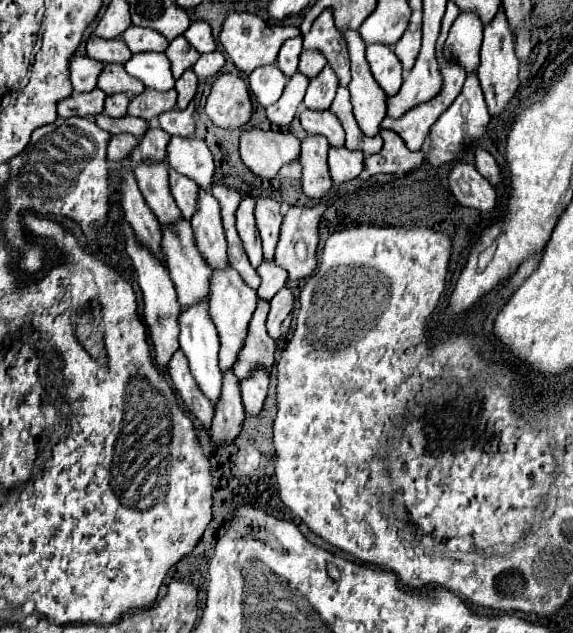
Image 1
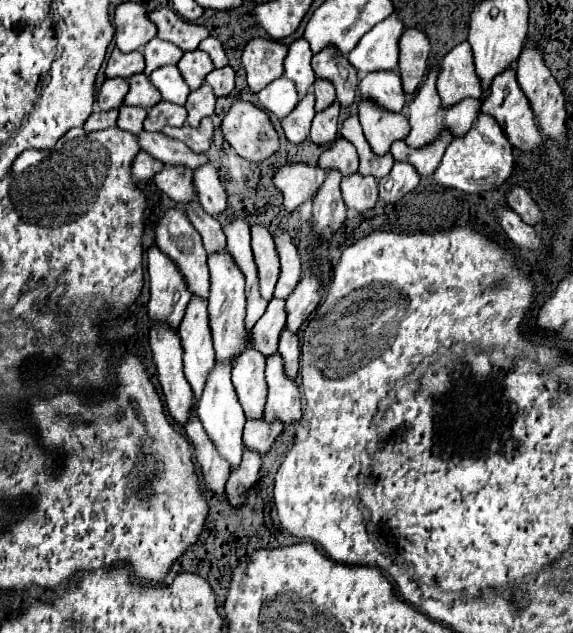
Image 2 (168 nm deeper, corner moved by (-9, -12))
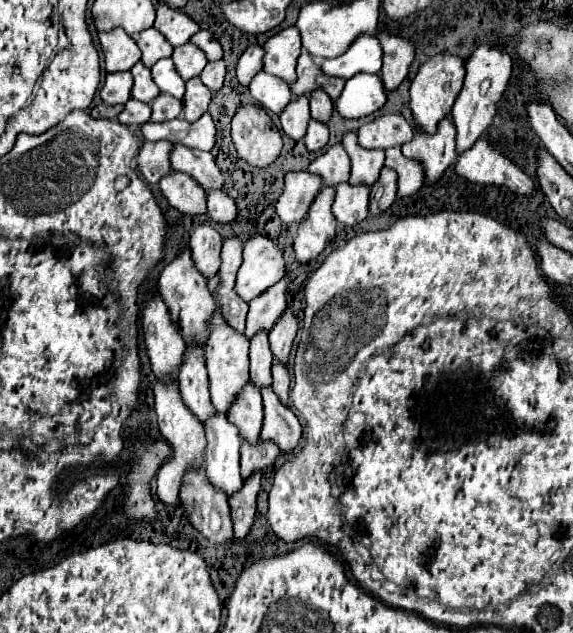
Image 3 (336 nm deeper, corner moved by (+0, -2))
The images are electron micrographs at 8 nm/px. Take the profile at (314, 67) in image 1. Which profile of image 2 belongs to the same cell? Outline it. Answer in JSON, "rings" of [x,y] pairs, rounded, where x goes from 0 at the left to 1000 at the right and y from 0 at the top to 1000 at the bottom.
{"rings":[[[551,126],[548,148],[551,148],[551,177],[569,174],[586,158],[586,145],[572,126]]]}

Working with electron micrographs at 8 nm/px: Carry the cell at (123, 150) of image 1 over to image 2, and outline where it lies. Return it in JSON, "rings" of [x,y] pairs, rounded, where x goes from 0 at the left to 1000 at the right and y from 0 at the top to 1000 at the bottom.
{"rings":[[[244,240],[230,259],[230,278],[237,284],[265,284],[272,272],[279,272],[279,265],[286,265],[279,253],[272,253],[269,246],[258,246],[258,240]]]}

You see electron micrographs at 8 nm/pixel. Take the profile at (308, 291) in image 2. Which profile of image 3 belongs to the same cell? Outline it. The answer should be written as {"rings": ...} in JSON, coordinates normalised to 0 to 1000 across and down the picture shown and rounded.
{"rings":[[[501,487],[490,502],[476,512],[476,518],[469,521],[469,540],[473,540],[473,556],[483,569],[490,569],[494,575],[501,575],[501,562],[504,553],[511,547],[515,528],[518,528],[518,502],[511,496],[508,487]]]}

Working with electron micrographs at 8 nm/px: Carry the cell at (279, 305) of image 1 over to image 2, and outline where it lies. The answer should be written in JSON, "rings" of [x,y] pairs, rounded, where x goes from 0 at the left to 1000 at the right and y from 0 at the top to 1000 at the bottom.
{"rings":[[[496,518],[492,534],[489,534],[489,550],[485,550],[492,569],[496,569],[496,588],[517,600],[520,588],[520,566],[524,566],[524,547],[520,547],[520,531],[513,531],[506,521]]]}

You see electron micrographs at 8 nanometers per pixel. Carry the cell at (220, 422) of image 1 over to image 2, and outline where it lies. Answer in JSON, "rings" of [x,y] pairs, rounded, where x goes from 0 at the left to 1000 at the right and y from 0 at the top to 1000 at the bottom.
{"rings":[[[426,711],[419,739],[401,749],[401,758],[394,765],[398,793],[408,803],[419,803],[429,793],[433,774],[450,761],[454,736],[457,736],[457,720],[447,720],[447,714],[440,714],[440,711]]]}

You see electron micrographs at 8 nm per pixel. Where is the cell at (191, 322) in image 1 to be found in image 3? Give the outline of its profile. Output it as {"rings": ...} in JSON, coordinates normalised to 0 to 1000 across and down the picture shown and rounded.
{"rings":[[[375,651],[358,664],[358,742],[365,761],[389,774],[396,784],[417,774],[424,755],[417,749],[417,676],[400,664],[393,651]]]}

